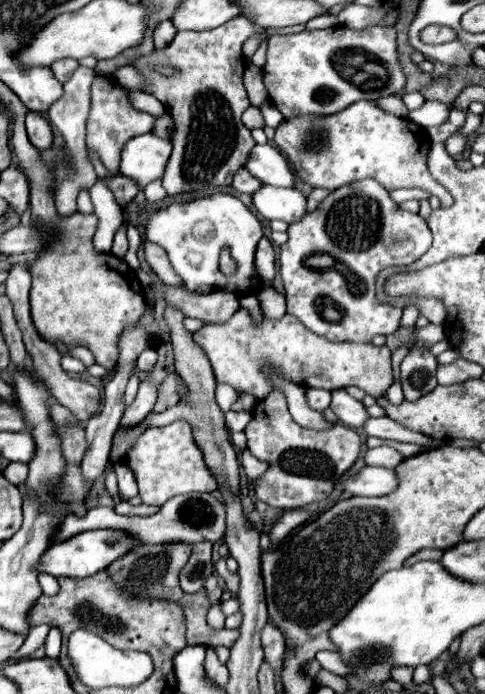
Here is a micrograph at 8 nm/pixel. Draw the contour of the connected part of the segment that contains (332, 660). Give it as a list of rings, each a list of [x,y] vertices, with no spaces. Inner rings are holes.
[[[318,651],[316,661],[322,665],[322,669],[326,669],[334,675],[350,675],[348,667],[342,663],[342,659],[340,659],[340,655],[336,655],[336,651]]]

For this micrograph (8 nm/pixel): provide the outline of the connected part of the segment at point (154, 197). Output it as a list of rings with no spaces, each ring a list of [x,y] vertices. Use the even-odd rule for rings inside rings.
[[[156,179],[156,181],[148,183],[148,187],[144,187],[144,195],[146,195],[146,199],[148,199],[150,203],[164,199],[164,197],[166,197],[166,191],[164,191],[164,187],[162,187],[162,179]]]

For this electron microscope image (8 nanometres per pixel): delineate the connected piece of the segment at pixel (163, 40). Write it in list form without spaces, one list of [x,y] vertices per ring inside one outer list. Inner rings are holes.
[[[160,21],[154,29],[154,45],[156,47],[166,47],[172,41],[174,33],[176,33],[176,29],[170,21]]]

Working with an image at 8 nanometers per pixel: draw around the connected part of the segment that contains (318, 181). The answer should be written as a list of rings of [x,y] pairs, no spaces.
[[[374,101],[352,103],[352,107],[336,115],[298,115],[296,119],[284,119],[276,129],[274,143],[286,153],[296,175],[310,187],[334,191],[352,181],[372,177],[388,191],[418,187],[436,195],[442,207],[452,205],[452,195],[432,179],[426,167],[430,149],[426,129],[410,119],[400,119],[384,111]]]

